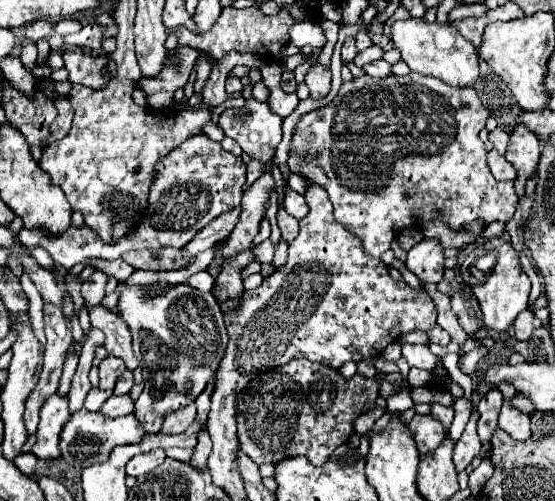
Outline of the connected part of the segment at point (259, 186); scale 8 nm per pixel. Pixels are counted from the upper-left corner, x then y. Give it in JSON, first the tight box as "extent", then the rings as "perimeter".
{"extent":[208,171,274,275],"perimeter":[[[264,171],[246,191],[242,197],[242,213],[240,213],[240,221],[236,223],[234,231],[228,237],[228,245],[226,249],[222,249],[220,257],[212,261],[212,265],[208,267],[208,271],[212,275],[216,275],[220,271],[220,263],[226,257],[232,257],[240,251],[244,251],[246,247],[252,245],[252,239],[256,237],[258,229],[260,229],[260,221],[266,215],[266,203],[272,197],[272,189],[274,189],[274,179],[270,171]]]}

